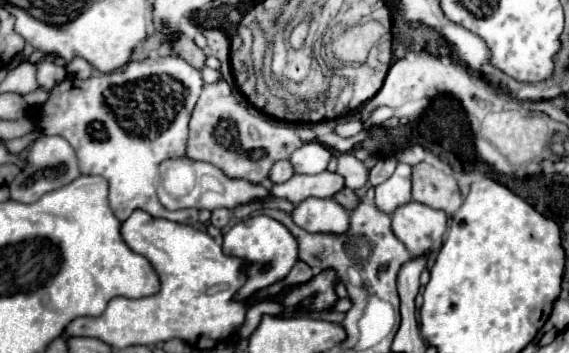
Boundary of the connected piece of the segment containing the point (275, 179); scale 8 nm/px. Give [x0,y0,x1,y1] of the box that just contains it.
[268,161,294,183]

